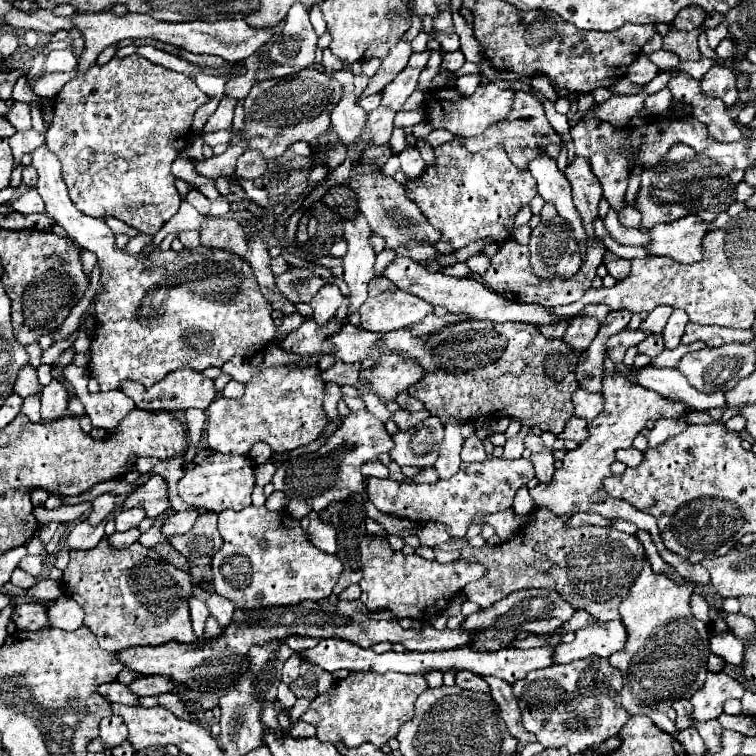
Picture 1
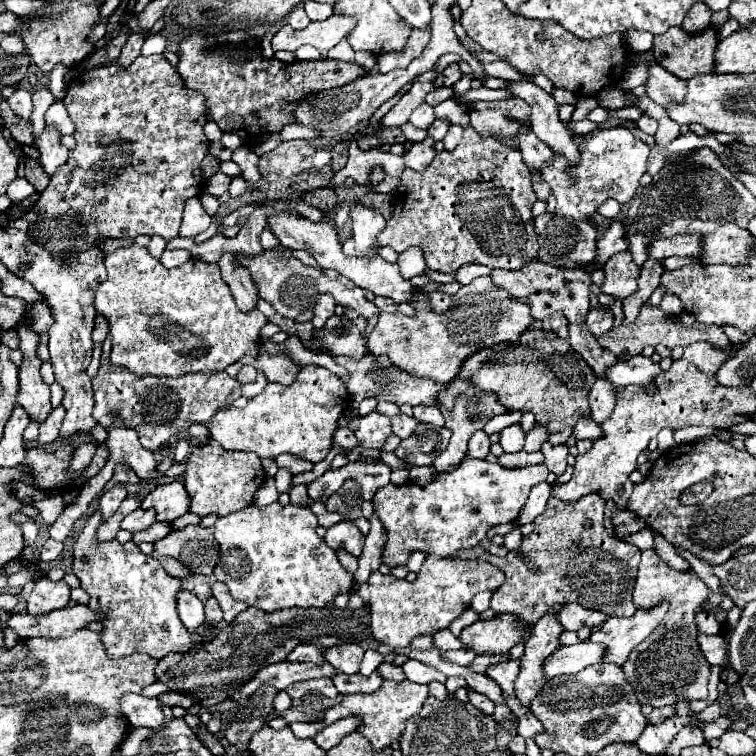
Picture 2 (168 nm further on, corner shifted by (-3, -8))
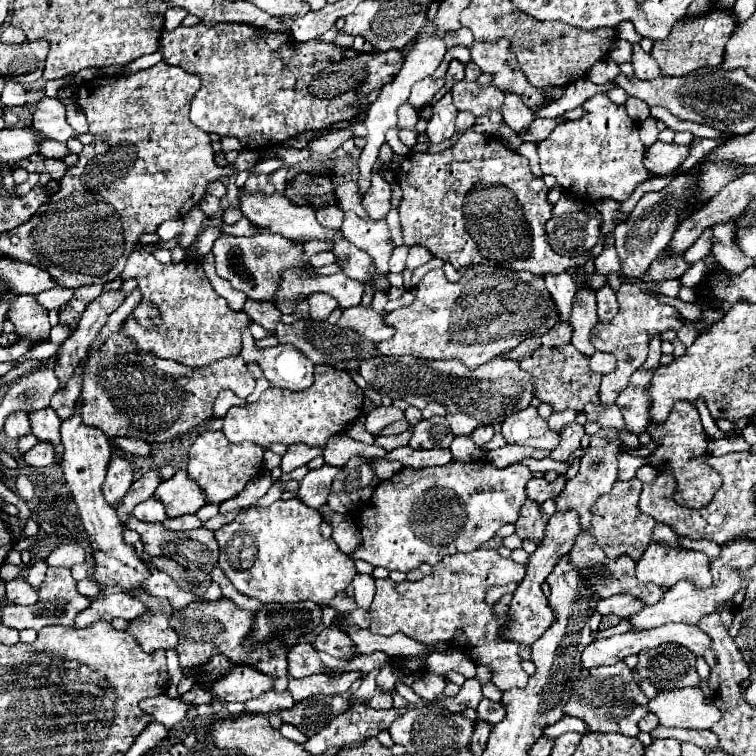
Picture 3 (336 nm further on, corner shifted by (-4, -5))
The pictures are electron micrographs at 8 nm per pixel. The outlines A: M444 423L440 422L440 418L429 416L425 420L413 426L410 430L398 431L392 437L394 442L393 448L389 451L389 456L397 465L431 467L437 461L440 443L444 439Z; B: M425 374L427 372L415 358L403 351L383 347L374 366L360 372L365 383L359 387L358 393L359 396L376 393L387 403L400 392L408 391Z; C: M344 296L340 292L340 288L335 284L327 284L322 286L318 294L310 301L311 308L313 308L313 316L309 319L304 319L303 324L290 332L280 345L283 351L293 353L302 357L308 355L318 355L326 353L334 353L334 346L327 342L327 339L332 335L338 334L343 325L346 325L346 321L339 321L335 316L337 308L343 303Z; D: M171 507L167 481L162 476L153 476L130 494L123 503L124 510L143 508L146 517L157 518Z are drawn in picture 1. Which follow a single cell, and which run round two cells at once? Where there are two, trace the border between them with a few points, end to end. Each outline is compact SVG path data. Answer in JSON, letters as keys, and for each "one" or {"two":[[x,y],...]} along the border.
{"A":"one","B":"one","C":{"two":[[312,316],[320,325],[333,317]]},"D":"one"}

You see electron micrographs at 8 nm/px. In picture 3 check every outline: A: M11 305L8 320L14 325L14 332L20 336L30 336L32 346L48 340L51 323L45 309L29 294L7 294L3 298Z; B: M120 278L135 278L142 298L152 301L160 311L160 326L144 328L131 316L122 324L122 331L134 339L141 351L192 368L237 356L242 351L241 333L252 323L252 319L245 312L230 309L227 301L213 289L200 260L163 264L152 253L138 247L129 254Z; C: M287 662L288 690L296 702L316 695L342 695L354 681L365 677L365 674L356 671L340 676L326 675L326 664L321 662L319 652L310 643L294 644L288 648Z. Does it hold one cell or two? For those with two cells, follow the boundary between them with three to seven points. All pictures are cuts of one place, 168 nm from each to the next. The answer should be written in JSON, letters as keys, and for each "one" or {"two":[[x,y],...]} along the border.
{"A":"one","B":"one","C":{"two":[[324,672],[316,672],[306,677],[290,679]]}}

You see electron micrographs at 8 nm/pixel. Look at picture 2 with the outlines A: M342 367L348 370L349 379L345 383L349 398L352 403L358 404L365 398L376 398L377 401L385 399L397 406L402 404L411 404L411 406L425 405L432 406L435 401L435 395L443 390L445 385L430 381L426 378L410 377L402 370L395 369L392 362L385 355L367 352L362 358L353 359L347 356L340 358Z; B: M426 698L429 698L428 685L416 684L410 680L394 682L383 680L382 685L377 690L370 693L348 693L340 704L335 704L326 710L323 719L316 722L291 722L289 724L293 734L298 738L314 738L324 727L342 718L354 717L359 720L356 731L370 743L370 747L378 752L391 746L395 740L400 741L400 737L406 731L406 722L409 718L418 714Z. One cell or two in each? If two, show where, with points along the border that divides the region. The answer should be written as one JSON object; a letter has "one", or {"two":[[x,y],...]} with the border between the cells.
{"A":"one","B":"one"}

